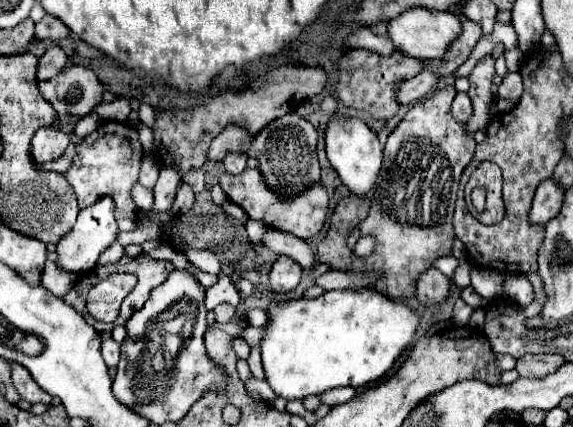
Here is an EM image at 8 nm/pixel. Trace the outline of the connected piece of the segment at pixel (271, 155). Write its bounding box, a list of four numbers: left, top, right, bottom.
[251,113,319,197]

